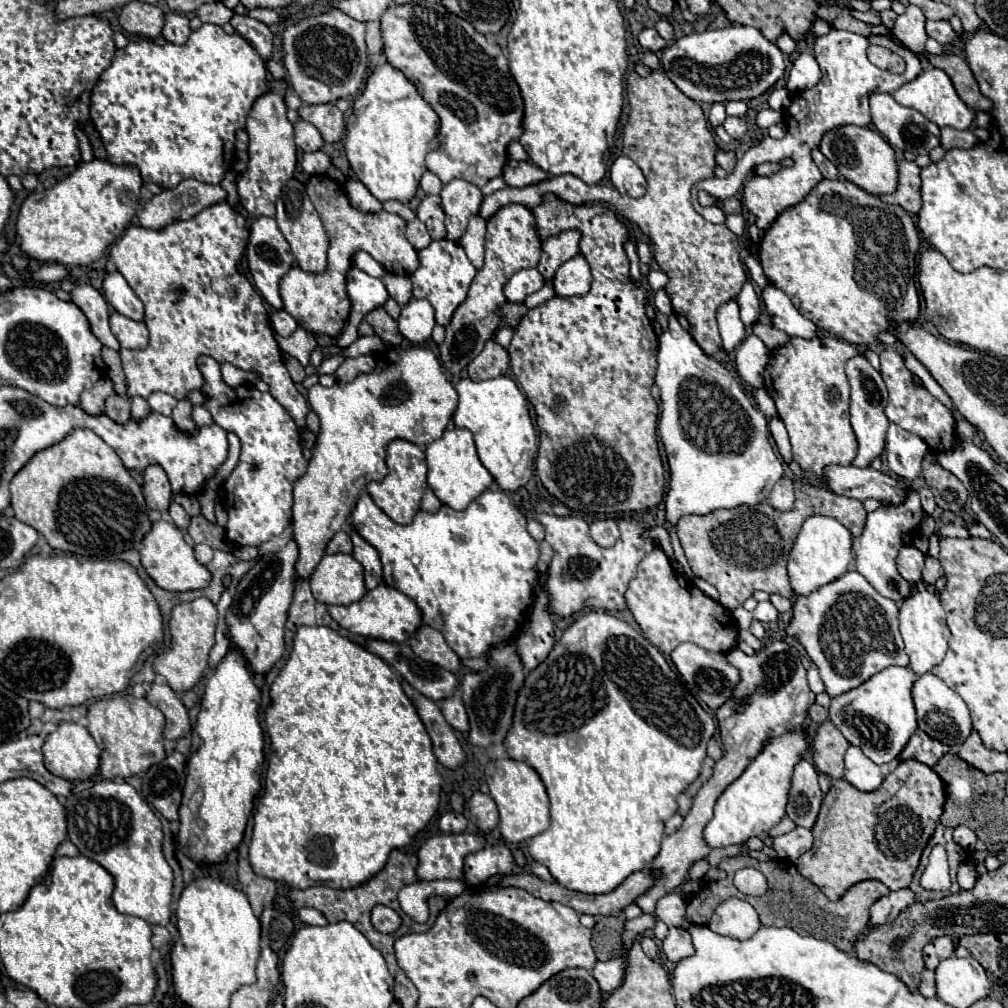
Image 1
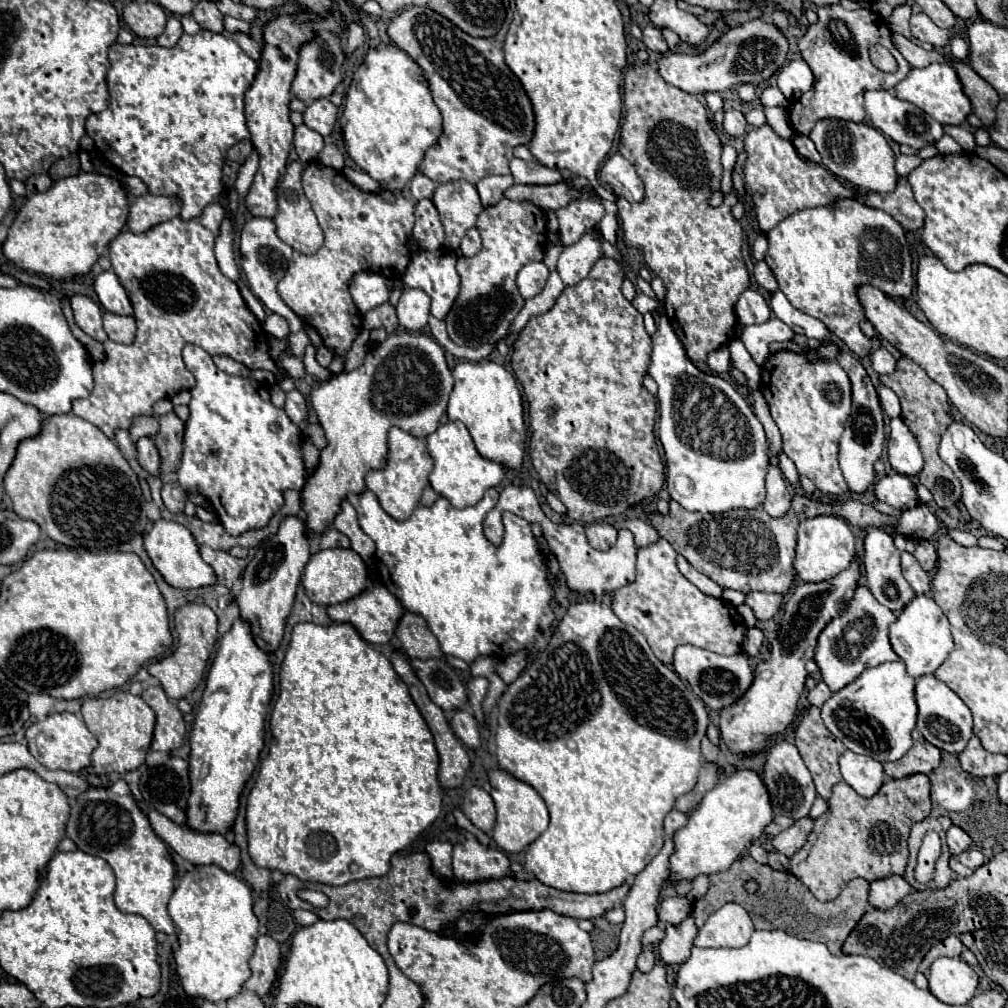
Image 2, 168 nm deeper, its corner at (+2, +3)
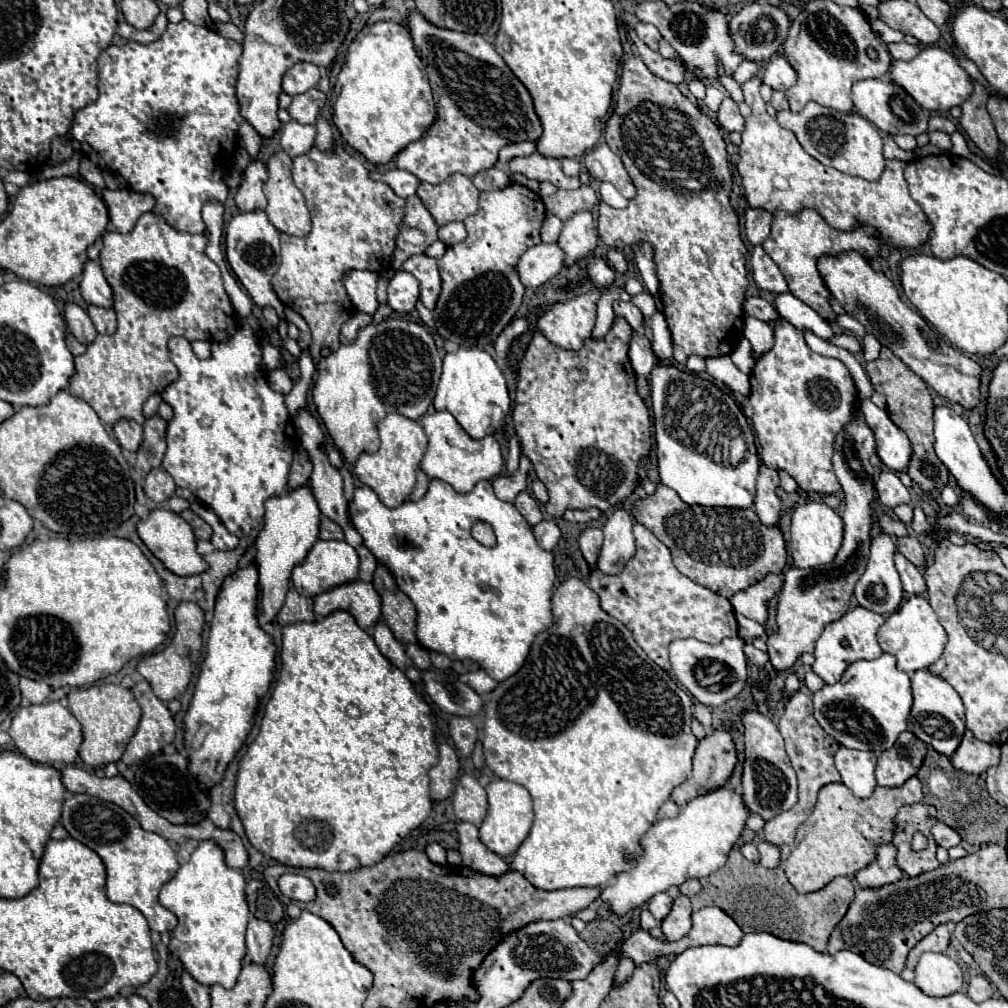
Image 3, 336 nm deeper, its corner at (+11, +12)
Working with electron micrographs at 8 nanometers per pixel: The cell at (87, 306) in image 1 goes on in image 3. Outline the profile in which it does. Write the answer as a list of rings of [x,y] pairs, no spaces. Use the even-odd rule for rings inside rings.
[[[66,303],[66,311],[64,311],[64,317],[66,317],[66,323],[68,323],[68,329],[70,333],[82,343],[82,345],[90,345],[94,339],[96,339],[96,329],[88,317],[88,313],[78,307],[76,303]]]

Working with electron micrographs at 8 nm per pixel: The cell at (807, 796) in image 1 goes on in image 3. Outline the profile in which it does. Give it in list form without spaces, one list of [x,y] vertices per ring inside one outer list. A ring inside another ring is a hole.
[[[758,711],[742,713],[744,725],[744,743],[746,743],[746,761],[742,775],[742,801],[750,813],[760,815],[764,821],[774,819],[782,811],[788,811],[798,801],[798,781],[794,769],[784,751],[784,739],[778,727]]]

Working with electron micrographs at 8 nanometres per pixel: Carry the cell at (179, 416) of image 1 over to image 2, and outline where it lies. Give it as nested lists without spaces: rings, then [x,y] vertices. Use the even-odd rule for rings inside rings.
[[[169,412],[165,416],[159,416],[159,424],[161,428],[153,436],[153,442],[161,454],[161,472],[169,472],[175,470],[181,460],[185,422],[175,412]]]

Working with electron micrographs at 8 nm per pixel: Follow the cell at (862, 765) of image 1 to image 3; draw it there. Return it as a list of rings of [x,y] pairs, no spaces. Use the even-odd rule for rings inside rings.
[[[840,747],[836,751],[836,769],[842,775],[842,783],[856,795],[856,797],[870,797],[876,789],[874,769],[876,757],[870,751],[858,751]]]

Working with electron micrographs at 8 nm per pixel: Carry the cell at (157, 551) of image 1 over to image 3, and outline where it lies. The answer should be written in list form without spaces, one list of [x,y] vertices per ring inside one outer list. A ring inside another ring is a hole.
[[[154,509],[146,519],[138,523],[138,535],[144,541],[144,545],[156,555],[166,569],[170,569],[176,575],[198,575],[204,573],[208,563],[204,561],[202,555],[196,553],[196,537],[192,533],[192,527],[174,511],[170,509]]]

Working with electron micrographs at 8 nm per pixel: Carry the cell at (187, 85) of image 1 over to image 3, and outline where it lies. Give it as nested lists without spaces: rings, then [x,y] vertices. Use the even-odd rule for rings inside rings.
[[[190,21],[168,23],[162,37],[148,45],[110,45],[98,59],[100,95],[94,103],[74,115],[70,135],[100,169],[122,175],[132,191],[150,193],[156,199],[152,213],[162,215],[170,227],[186,233],[202,233],[206,229],[202,207],[208,201],[224,203],[228,197],[228,185],[224,179],[228,155],[234,151],[238,127],[244,123],[234,91],[240,55],[242,47],[236,41],[218,35],[208,27],[196,27]]]

